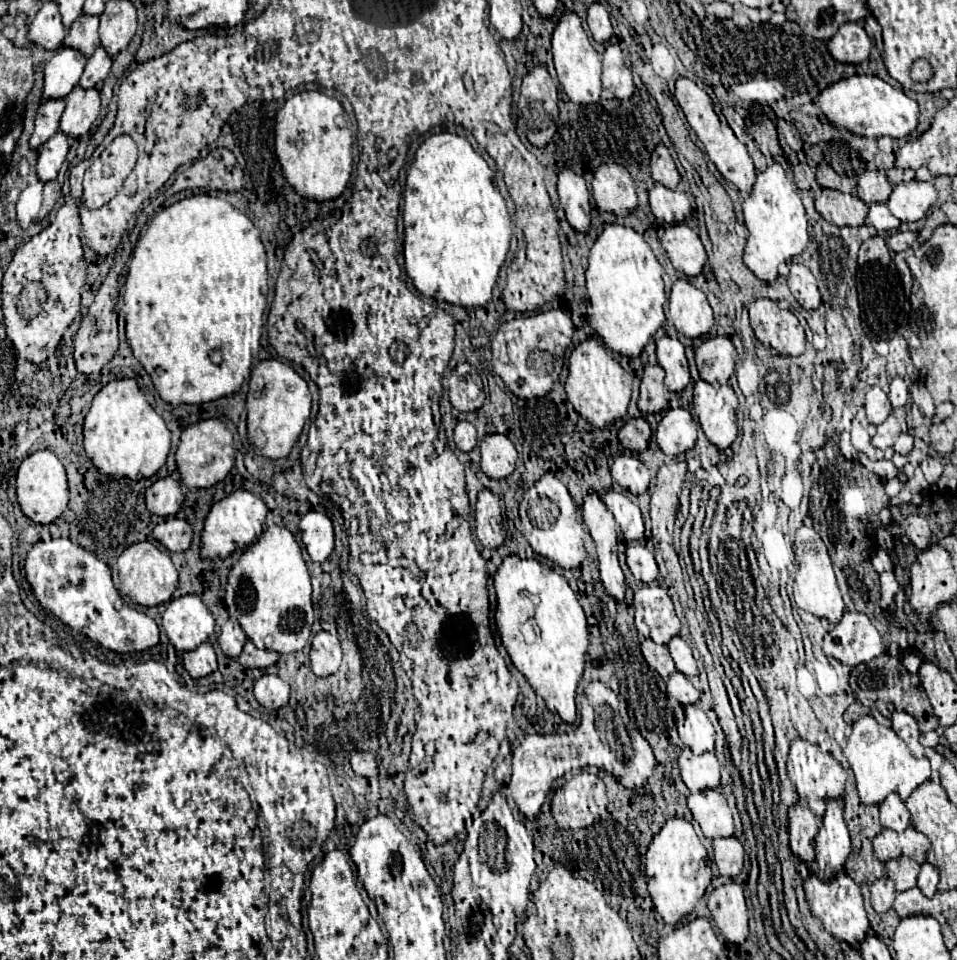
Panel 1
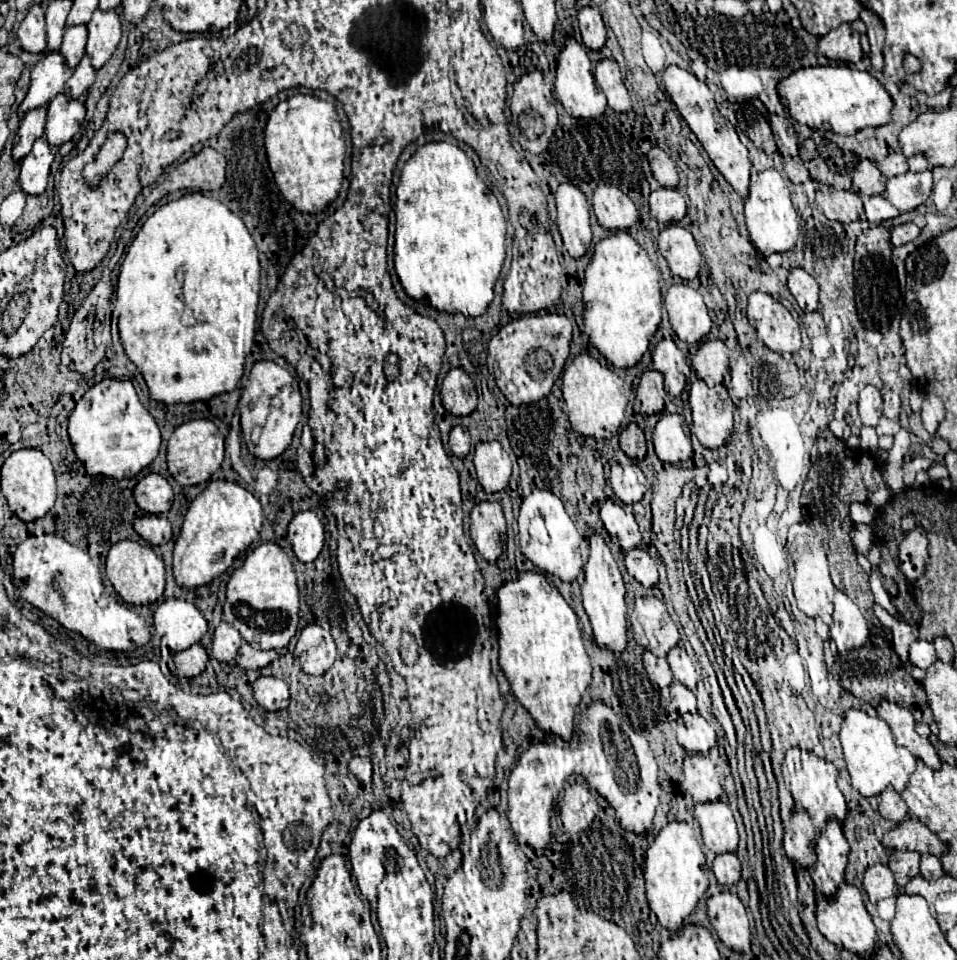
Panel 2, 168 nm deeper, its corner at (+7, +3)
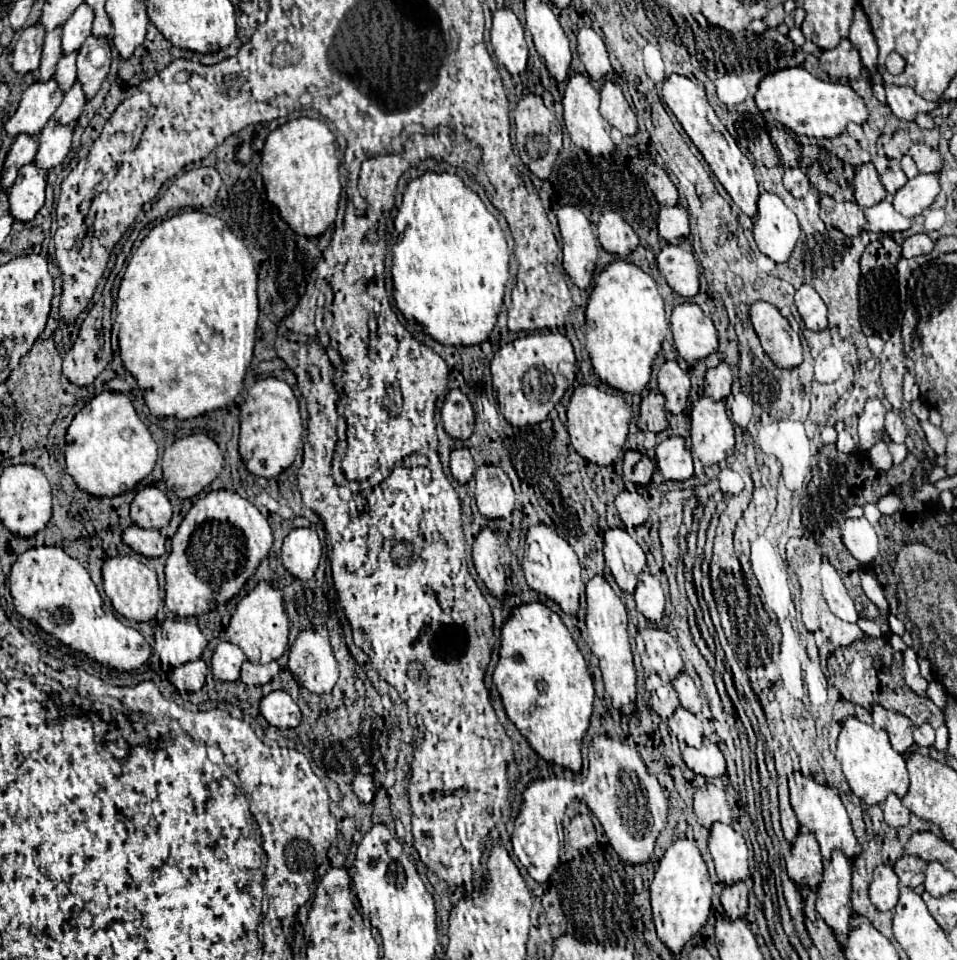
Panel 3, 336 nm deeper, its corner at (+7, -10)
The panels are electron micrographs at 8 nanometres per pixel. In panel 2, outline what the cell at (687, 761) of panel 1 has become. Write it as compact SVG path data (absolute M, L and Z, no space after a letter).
M691 754L683 762L683 786L695 802L715 802L723 794L715 764L703 754Z

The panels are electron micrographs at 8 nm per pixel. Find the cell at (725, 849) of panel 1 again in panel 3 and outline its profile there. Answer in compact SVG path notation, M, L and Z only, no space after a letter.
M735 881L735 885L725 885L721 891L721 905L729 919L745 917L747 913L747 887L743 881Z

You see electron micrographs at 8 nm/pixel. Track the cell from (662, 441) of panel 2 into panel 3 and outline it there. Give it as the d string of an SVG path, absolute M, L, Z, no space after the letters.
M667 437L659 443L657 467L665 479L685 481L693 477L693 459L683 437Z

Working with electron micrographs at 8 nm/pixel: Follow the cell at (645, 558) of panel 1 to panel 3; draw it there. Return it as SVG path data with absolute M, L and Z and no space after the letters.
M649 571L639 573L639 585L635 587L635 603L637 609L653 623L661 621L663 607L665 607L665 595L661 589L661 583L657 577L653 577Z

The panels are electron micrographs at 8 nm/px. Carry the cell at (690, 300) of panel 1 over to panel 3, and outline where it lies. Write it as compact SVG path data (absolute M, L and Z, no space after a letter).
M695 303L673 307L671 331L675 349L687 363L695 363L717 351L717 329Z

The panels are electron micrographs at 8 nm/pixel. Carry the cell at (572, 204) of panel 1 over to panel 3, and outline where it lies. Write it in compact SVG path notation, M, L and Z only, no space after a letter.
M563 205L557 211L557 223L563 237L563 267L579 289L587 289L597 263L597 245L591 221L581 209Z

